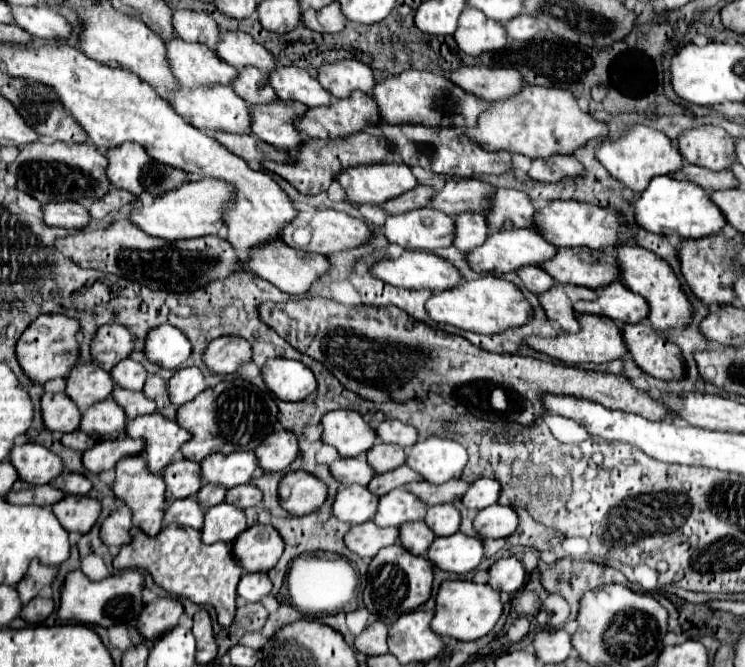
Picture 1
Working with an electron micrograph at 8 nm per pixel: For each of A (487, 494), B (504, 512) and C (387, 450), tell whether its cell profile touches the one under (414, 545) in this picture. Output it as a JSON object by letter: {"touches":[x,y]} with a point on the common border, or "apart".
{"A":"apart","B":"apart","C":"apart"}

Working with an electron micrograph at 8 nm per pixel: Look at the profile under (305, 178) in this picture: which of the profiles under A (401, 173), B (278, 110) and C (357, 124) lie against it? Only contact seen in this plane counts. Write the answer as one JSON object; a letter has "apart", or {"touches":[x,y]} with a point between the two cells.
{"A":{"touches":[358,164]},"B":{"touches":[296,147]},"C":{"touches":[337,136]}}

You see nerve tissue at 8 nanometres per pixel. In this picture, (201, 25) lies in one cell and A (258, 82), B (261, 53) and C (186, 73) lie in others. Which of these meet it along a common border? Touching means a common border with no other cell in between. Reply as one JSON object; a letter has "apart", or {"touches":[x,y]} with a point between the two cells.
{"A":"apart","B":{"touches":[219,39]},"C":{"touches":[194,42]}}

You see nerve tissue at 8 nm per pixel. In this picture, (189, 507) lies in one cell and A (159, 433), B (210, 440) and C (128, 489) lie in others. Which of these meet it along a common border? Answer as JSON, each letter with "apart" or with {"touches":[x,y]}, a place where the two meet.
{"A":"apart","B":"apart","C":{"touches":[164,513]}}

